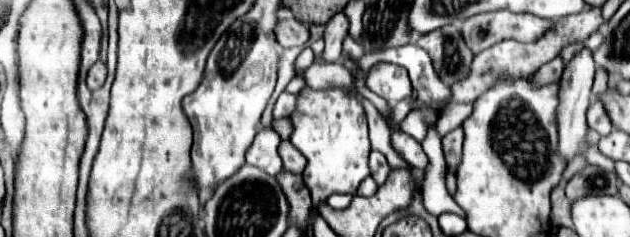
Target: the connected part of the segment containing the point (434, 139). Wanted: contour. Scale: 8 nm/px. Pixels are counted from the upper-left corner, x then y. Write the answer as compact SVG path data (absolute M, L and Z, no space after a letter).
M433 123L427 127L427 135L425 135L421 145L423 145L423 151L429 157L427 175L425 175L425 181L423 181L423 187L421 187L425 209L431 211L433 215L441 215L441 213L449 211L449 213L457 213L457 215L465 217L465 211L447 193L447 187L445 187L447 165L445 165L445 159L443 159L441 137L439 137Z

